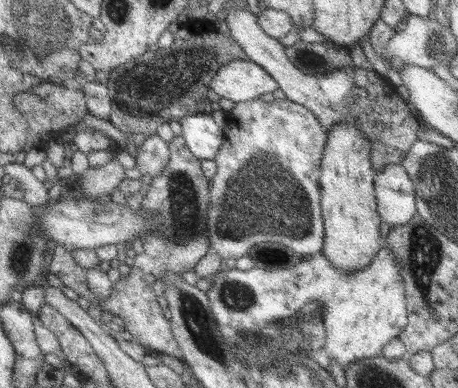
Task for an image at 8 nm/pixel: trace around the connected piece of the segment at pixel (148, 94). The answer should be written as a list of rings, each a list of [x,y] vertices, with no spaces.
[[[210,17],[205,20],[193,20],[191,26],[179,29],[174,45],[149,52],[126,66],[117,68],[110,74],[108,87],[113,100],[113,115],[110,121],[127,135],[142,133],[147,137],[157,136],[160,126],[171,120],[180,121],[196,113],[212,114],[211,100],[207,86],[213,84],[215,76],[225,64],[233,60],[249,60],[245,50],[233,39],[230,25],[224,21],[215,21]]]

